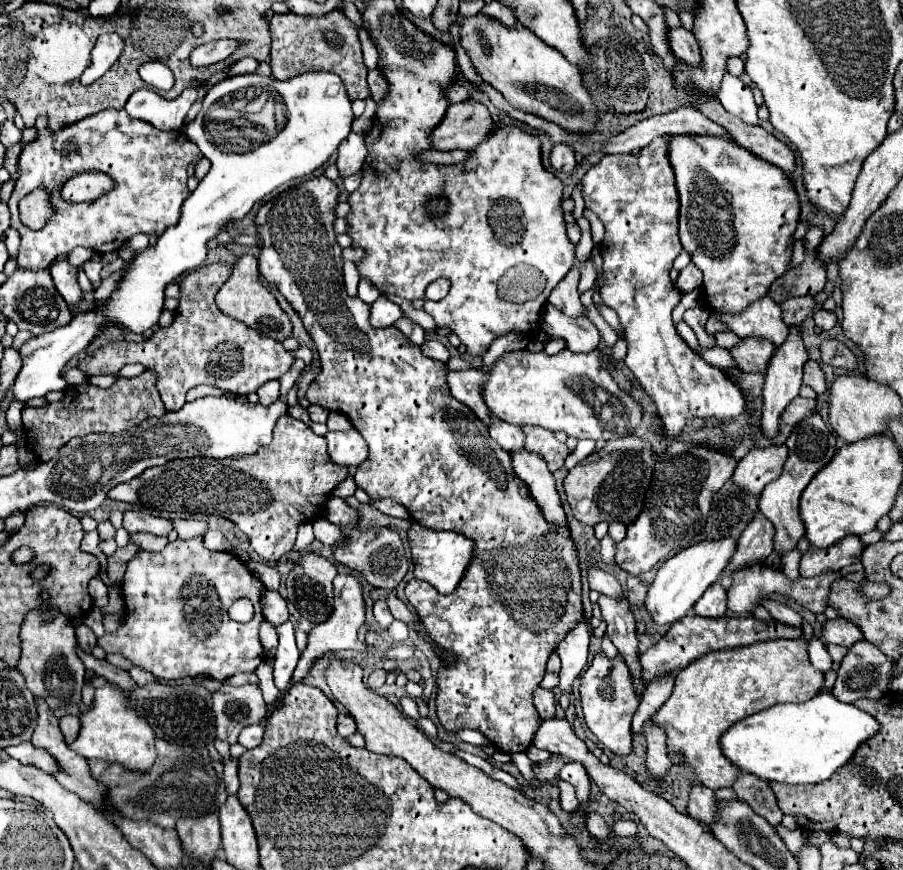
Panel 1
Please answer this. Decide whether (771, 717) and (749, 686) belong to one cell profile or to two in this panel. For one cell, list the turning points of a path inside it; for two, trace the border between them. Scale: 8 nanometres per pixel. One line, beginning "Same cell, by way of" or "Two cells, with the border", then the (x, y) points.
Two cells, with the border (730, 728), (738, 720), (743, 720), (756, 712), (760, 712), (760, 710), (771, 708), (776, 704), (802, 703), (807, 701)

